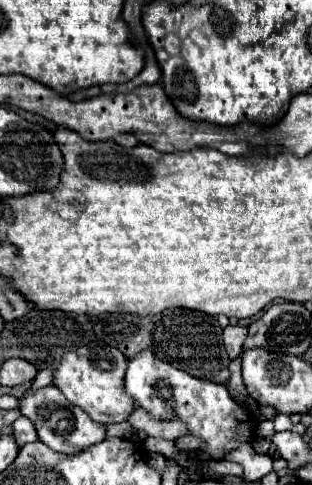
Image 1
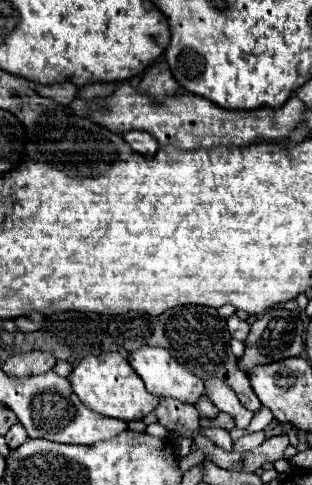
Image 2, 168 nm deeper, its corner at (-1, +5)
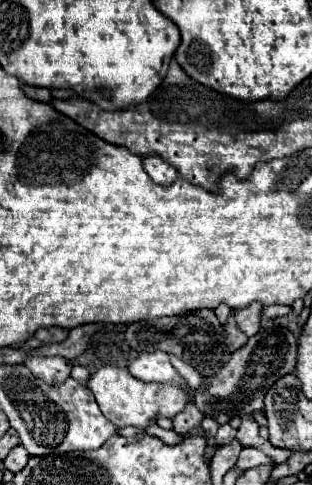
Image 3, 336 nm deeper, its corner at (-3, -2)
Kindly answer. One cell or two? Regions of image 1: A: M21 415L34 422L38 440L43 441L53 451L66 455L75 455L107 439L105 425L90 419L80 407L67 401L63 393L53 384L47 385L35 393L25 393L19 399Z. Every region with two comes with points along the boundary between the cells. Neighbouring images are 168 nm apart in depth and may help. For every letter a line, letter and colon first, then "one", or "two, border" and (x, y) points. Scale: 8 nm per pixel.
A: one

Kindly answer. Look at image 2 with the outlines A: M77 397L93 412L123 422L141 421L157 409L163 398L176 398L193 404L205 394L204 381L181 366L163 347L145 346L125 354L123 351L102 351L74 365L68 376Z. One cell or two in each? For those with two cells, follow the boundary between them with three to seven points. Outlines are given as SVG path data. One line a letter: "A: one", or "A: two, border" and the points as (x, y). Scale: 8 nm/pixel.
A: two, border (127, 354), (128, 363), (139, 376), (144, 387), (162, 398)

